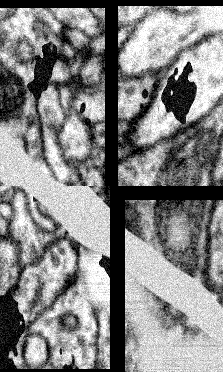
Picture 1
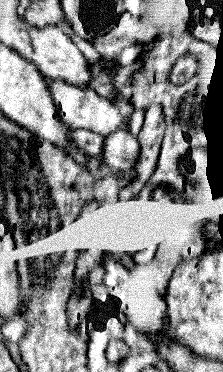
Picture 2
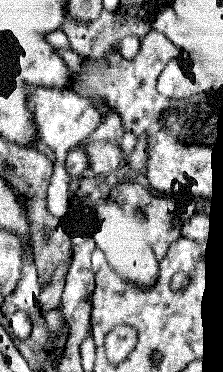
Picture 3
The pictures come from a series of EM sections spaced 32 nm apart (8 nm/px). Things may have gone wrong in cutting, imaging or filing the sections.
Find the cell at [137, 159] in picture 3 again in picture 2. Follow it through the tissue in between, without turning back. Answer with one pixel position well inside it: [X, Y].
[150, 137]

